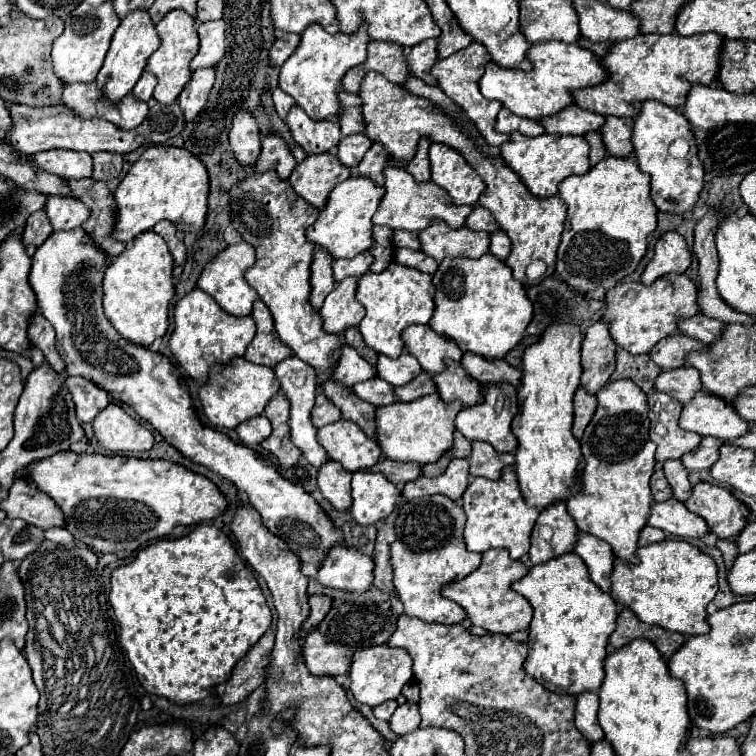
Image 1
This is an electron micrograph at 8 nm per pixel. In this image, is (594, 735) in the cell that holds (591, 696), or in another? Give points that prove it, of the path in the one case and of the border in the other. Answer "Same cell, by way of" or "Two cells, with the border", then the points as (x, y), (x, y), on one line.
Same cell, by way of (589, 729)

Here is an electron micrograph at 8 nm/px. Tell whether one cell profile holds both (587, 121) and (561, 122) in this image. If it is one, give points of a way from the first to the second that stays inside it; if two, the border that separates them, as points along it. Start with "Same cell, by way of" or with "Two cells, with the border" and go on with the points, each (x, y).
Same cell, by way of (574, 126)

